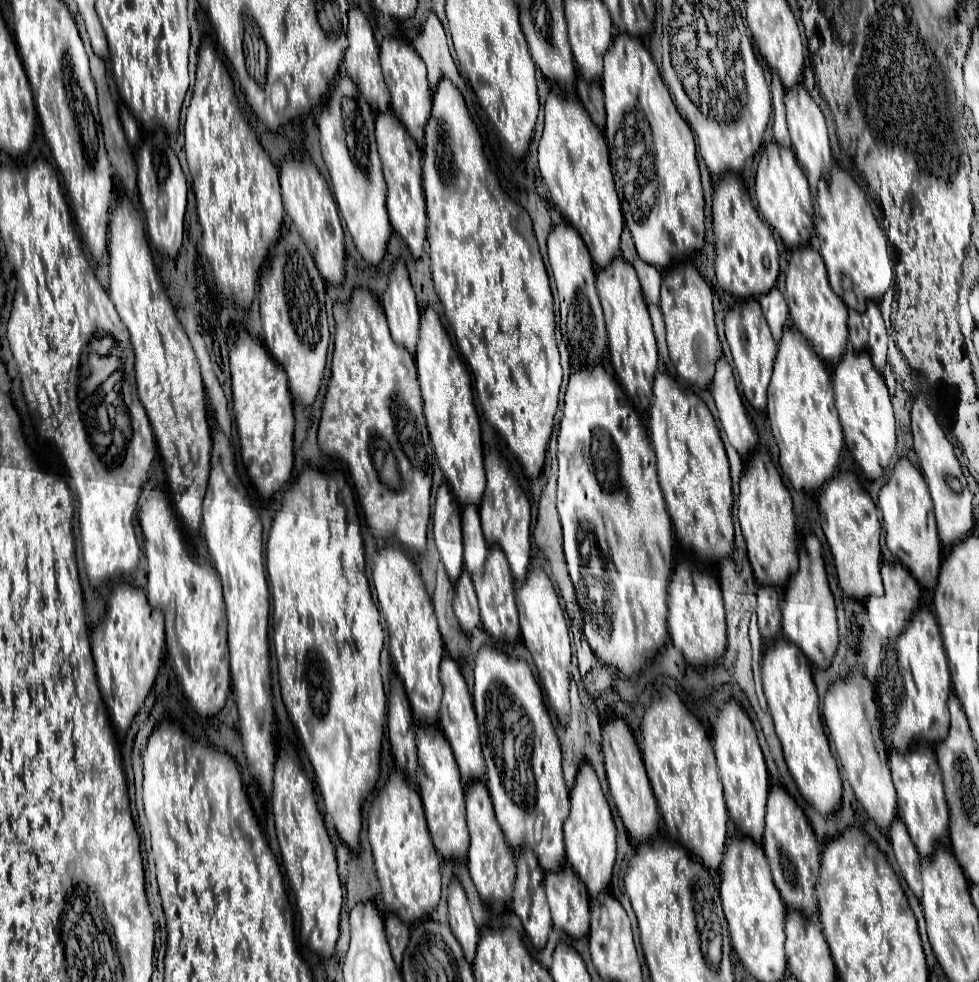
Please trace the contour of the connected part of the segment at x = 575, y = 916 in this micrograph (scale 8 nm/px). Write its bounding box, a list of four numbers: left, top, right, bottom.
[544,866,590,938]

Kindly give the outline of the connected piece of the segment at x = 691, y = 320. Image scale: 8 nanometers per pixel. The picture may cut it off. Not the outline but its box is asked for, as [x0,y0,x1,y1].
[660,264,722,390]

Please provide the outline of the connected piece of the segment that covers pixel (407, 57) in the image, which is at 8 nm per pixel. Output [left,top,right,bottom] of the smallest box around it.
[380,38,432,146]

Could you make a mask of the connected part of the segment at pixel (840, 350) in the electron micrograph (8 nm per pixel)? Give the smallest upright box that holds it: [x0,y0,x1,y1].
[786,246,848,364]

